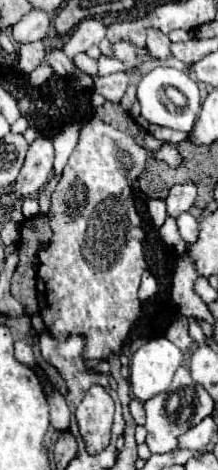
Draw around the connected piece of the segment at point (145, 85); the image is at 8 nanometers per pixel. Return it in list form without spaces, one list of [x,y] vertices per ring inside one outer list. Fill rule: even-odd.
[[[154,68],[150,74],[146,74],[138,82],[138,100],[140,100],[140,106],[142,106],[142,116],[150,124],[166,126],[166,128],[180,130],[180,132],[190,132],[194,122],[196,122],[196,118],[198,118],[198,110],[200,110],[200,88],[196,84],[196,80],[192,80],[182,70],[176,70],[176,68]],[[166,88],[176,88],[186,98],[186,104],[182,108],[176,108],[174,104],[170,104],[170,100],[166,96]]]

